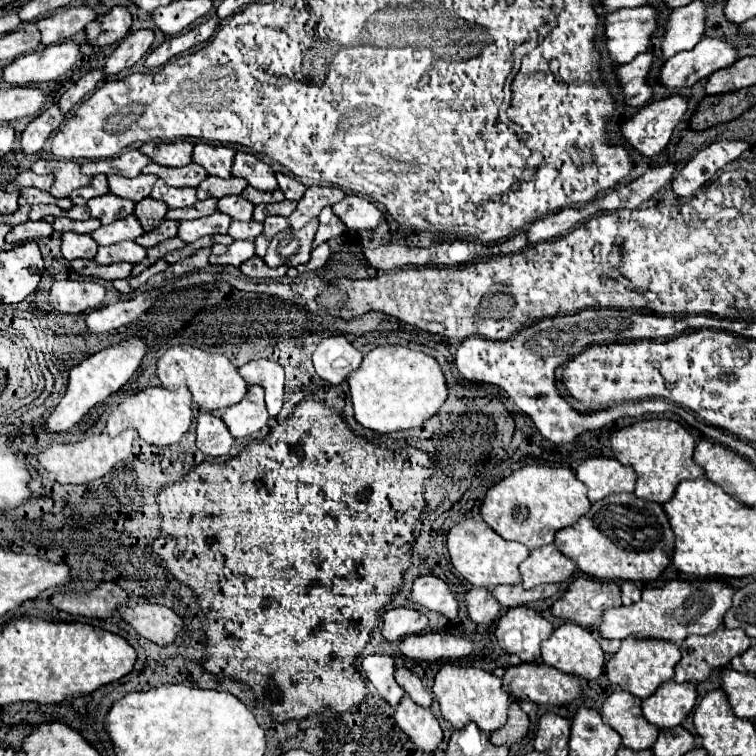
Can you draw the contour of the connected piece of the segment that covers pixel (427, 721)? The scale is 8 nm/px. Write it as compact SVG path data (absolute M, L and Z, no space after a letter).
M404 695L398 703L394 717L398 727L412 739L418 749L432 753L442 743L442 729L434 713L416 705L408 695Z

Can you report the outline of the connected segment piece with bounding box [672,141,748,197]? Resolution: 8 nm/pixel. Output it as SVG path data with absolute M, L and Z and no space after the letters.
M718 141L694 155L682 169L672 177L672 191L678 197L690 197L714 177L718 169L738 159L746 151L748 143L744 141Z

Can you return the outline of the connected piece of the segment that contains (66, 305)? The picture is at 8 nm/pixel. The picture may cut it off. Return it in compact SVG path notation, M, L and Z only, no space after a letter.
M54 281L50 289L50 303L60 313L82 315L100 307L104 295L104 287L96 281Z

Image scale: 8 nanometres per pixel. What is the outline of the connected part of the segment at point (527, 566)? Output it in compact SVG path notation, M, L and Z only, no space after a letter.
M554 545L530 551L530 557L520 565L522 587L532 589L542 583L564 583L576 573L576 563L564 557Z

